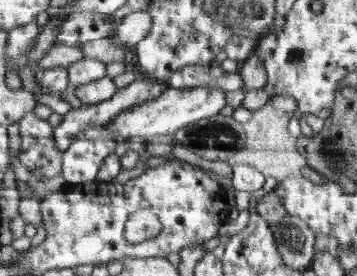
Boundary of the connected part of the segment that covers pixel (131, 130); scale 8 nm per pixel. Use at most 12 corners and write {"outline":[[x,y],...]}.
{"outline":[[221,87],[177,89],[141,102],[108,126],[123,145],[219,114]]}

